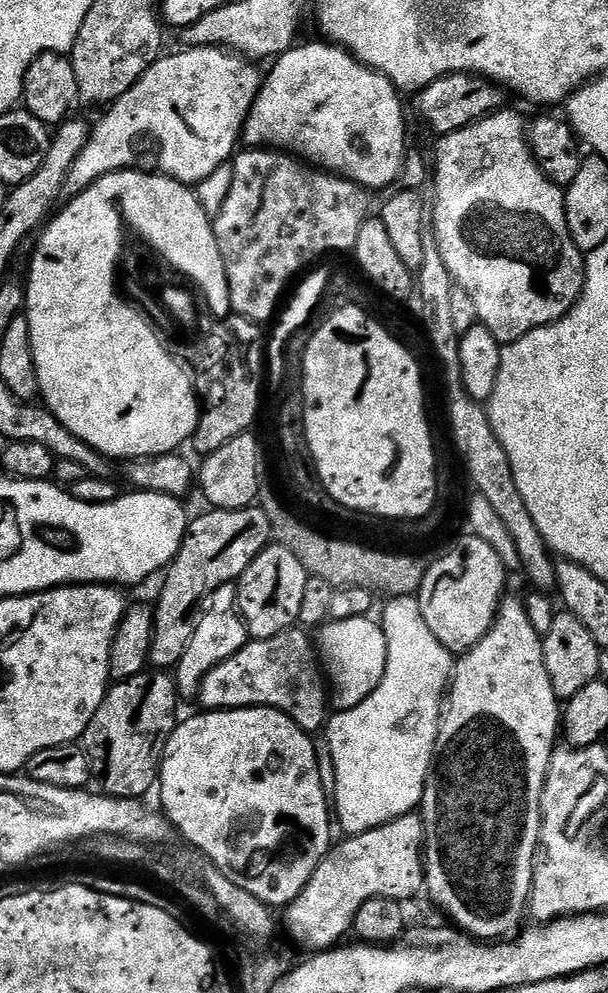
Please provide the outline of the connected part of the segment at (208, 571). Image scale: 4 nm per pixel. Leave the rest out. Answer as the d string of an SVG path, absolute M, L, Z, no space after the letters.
M258 506L242 510L207 510L188 525L182 546L163 573L160 601L155 601L156 621L152 627L152 645L148 655L151 667L172 670L180 663L182 654L196 629L202 609L211 601L214 590L223 584L239 581L240 575L267 548L272 540L270 518Z

